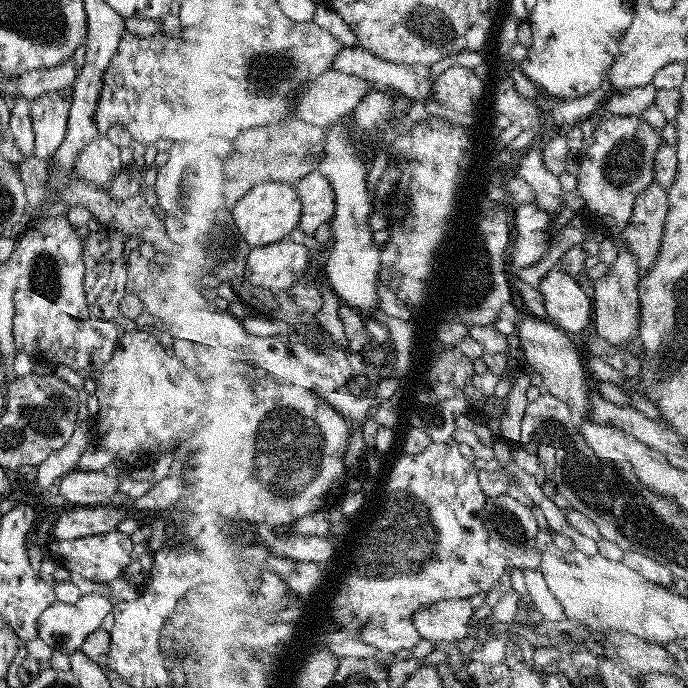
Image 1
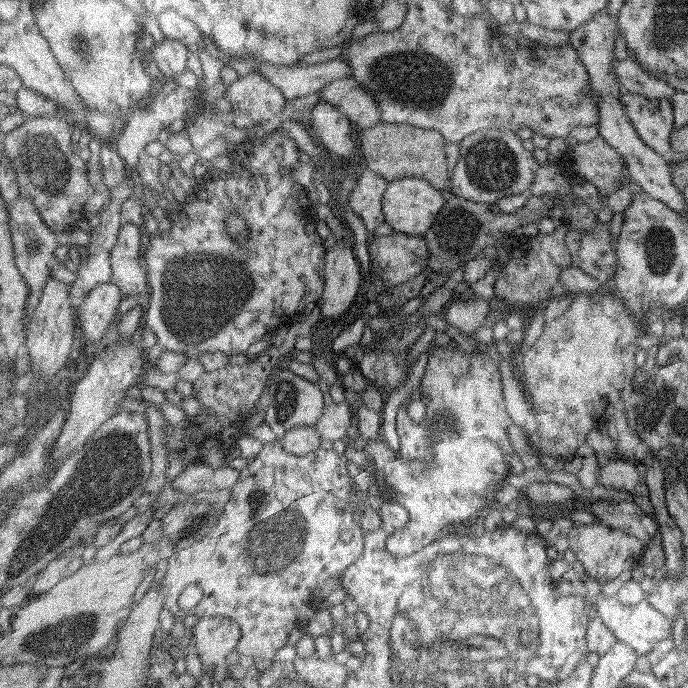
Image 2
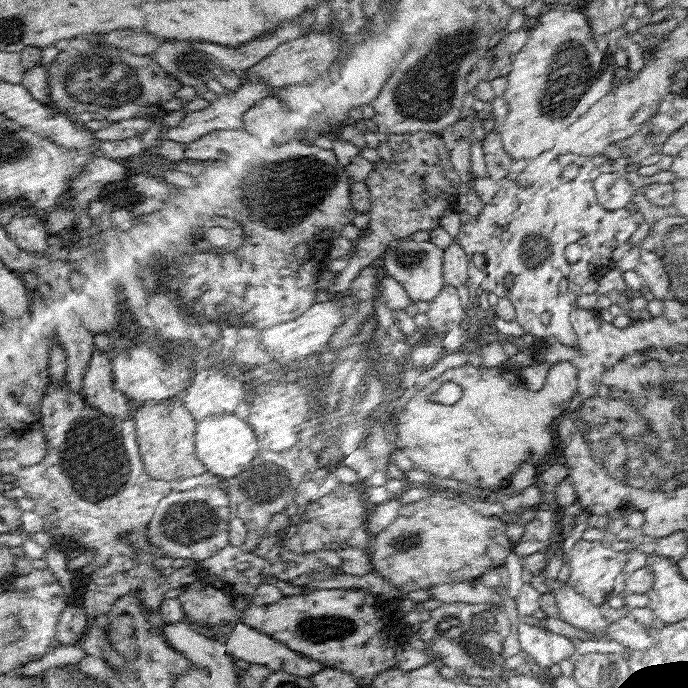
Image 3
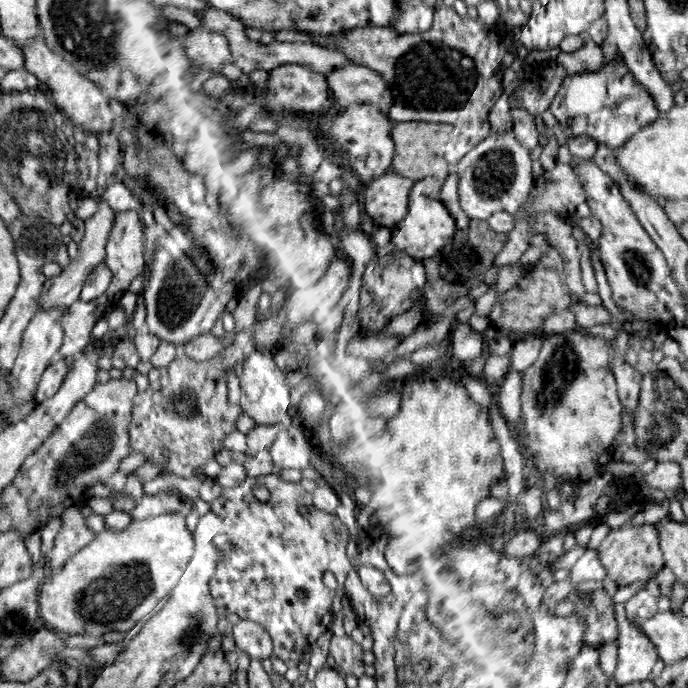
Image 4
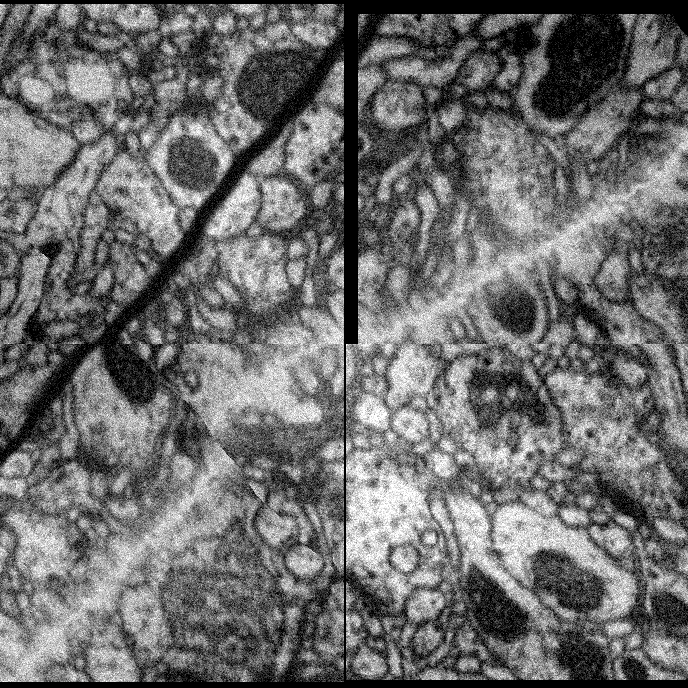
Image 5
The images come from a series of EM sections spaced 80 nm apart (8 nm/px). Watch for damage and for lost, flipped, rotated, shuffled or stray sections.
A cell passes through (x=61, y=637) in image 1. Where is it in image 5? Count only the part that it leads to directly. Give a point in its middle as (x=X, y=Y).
(x=0, y=637)

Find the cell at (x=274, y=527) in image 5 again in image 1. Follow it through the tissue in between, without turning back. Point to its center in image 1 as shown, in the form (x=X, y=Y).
(x=266, y=458)

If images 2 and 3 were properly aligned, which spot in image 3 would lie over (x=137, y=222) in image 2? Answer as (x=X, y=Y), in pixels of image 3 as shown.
(x=182, y=159)

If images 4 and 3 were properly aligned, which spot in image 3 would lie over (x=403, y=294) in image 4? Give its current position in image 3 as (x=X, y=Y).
(x=293, y=431)

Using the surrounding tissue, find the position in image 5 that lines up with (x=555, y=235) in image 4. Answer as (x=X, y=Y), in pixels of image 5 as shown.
(x=128, y=229)

